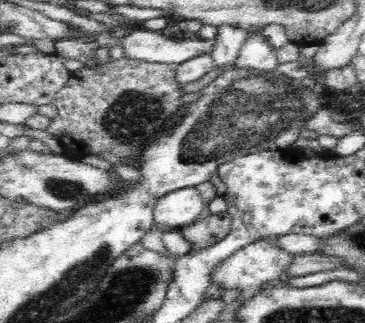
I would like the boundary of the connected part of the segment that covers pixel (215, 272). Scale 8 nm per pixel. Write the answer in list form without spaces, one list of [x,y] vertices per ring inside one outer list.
[[[259,239],[257,242],[240,247],[215,264],[211,271],[211,285],[219,285],[225,291],[231,291],[231,289],[243,291],[246,287],[259,287],[265,282],[277,280],[291,260],[290,253]]]

